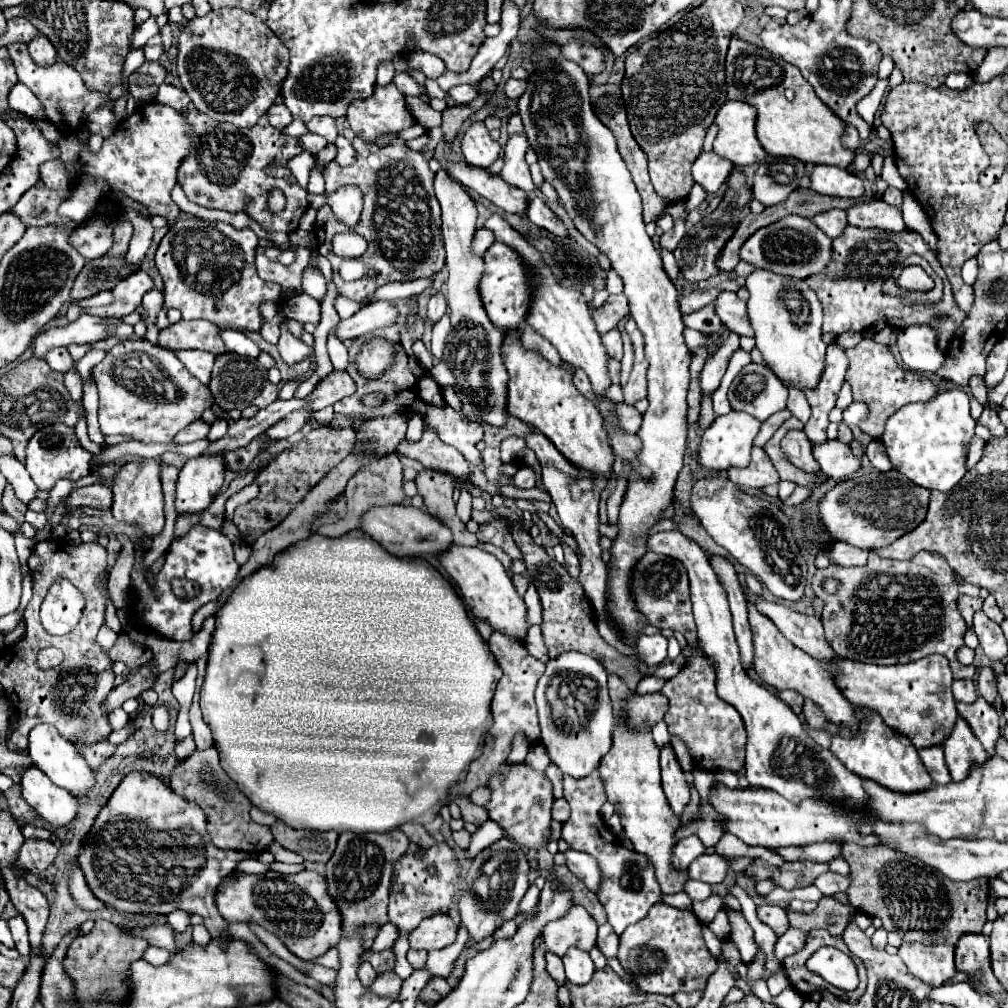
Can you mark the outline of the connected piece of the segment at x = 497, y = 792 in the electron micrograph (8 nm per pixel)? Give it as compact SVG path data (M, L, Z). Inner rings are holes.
M504 764L496 776L488 782L492 788L492 798L486 806L488 814L492 820L496 820L504 830L510 840L514 840L518 846L524 850L536 848L538 850L538 864L540 870L552 870L554 868L554 856L542 848L546 842L546 837L550 837L549 832L552 818L550 818L550 808L554 802L552 796L552 782L546 778L544 772L530 770L526 764L518 766L508 766Z

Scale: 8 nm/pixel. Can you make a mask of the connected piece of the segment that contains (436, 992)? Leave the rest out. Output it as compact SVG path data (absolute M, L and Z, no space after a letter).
M432 976L426 988L420 992L420 998L426 1002L438 1002L450 988L450 982L444 976Z

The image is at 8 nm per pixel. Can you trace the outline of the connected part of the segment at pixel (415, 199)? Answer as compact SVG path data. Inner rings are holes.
M362 136L354 138L354 148L358 152L358 160L352 166L342 167L333 160L323 171L326 178L326 194L338 190L346 184L356 184L364 194L364 210L362 220L356 226L356 232L366 238L368 250L360 256L362 264L368 264L376 270L374 278L360 278L354 282L344 282L338 274L342 258L332 252L332 238L336 232L344 232L346 226L338 222L324 204L318 210L314 234L320 246L320 254L324 254L332 262L334 282L338 286L338 294L352 298L356 302L364 302L372 296L372 292L390 282L390 280L414 280L436 274L444 266L444 240L442 240L442 220L440 220L440 204L434 196L434 172L428 168L424 156L416 150L410 150L402 138L390 140L386 146L378 146L376 142L368 144Z

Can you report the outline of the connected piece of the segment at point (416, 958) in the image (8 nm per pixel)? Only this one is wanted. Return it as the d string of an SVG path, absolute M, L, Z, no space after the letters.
M408 950L408 962L412 964L414 970L424 970L426 968L426 958L428 958L428 952L424 950Z

